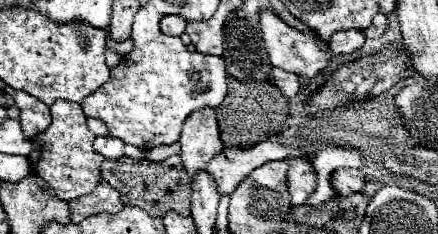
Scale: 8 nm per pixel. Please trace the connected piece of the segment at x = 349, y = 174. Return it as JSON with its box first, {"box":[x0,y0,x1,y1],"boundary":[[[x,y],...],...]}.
{"box":[331,168,365,196],"boundary":[[[339,168],[331,174],[331,184],[337,194],[351,196],[355,192],[363,192],[365,176],[357,168]]]}

